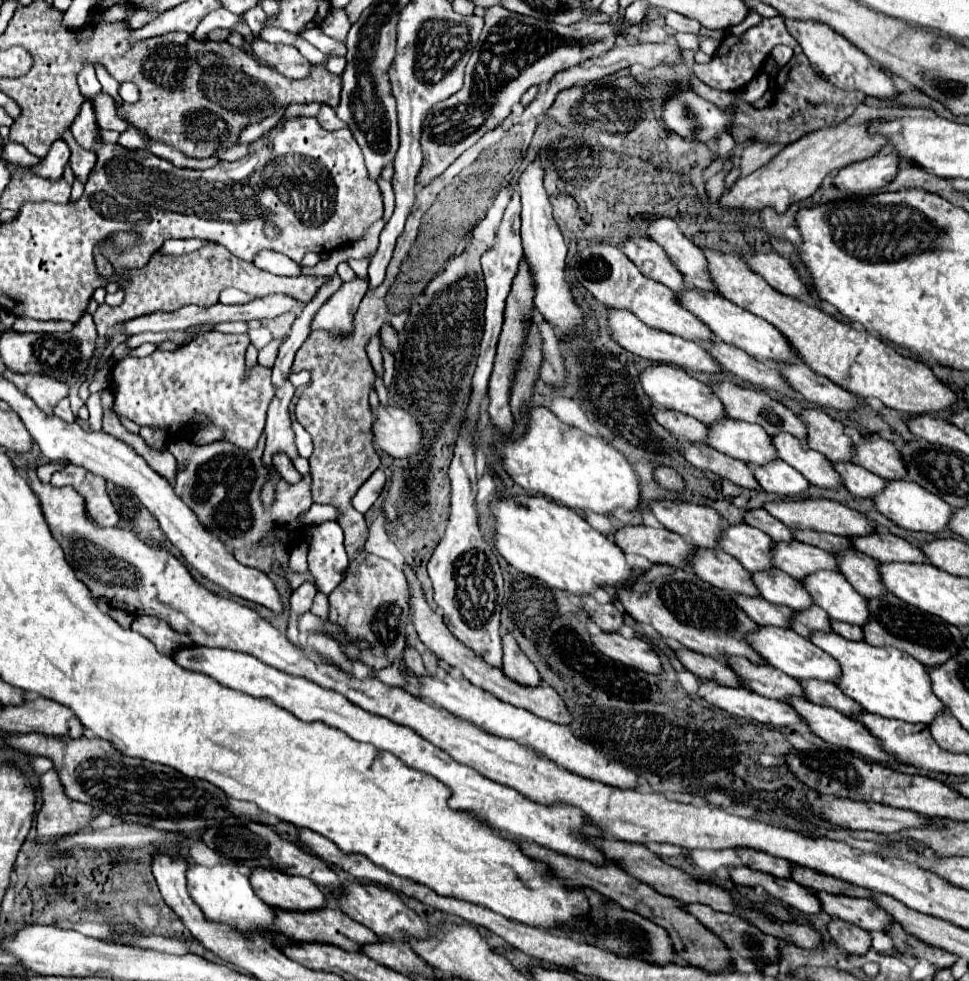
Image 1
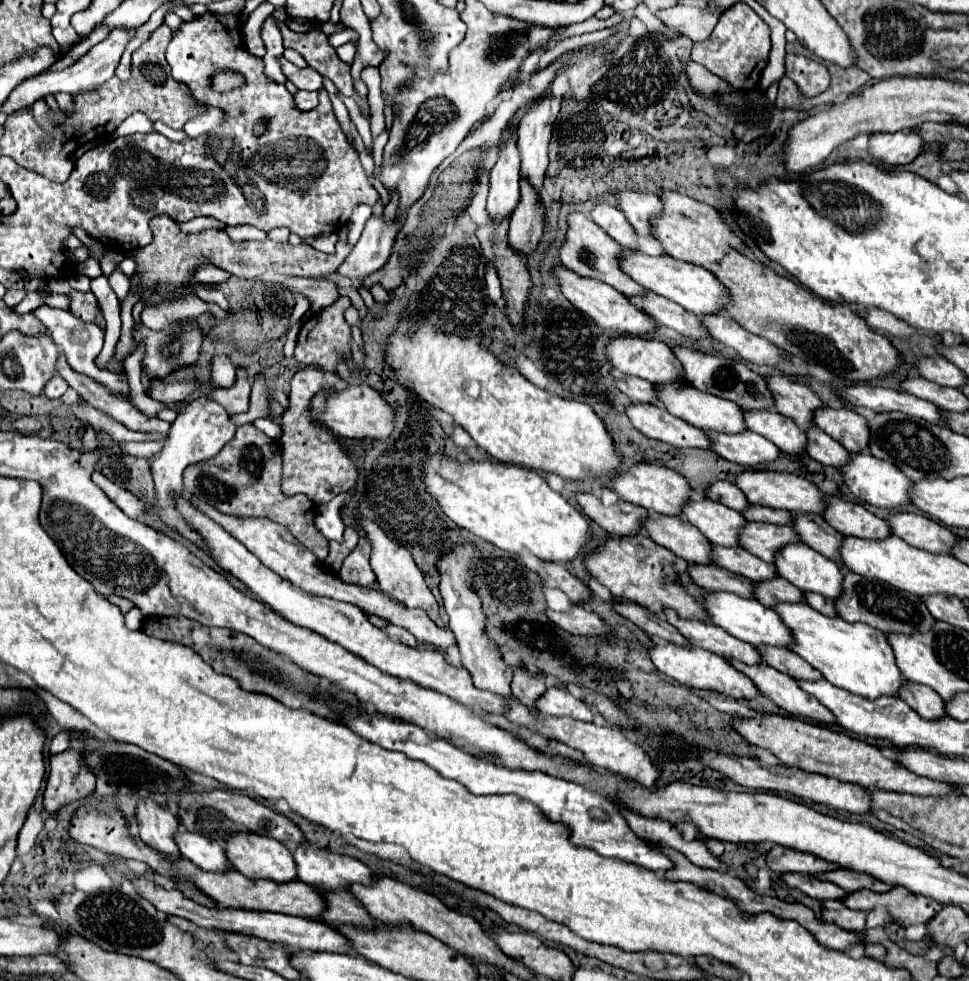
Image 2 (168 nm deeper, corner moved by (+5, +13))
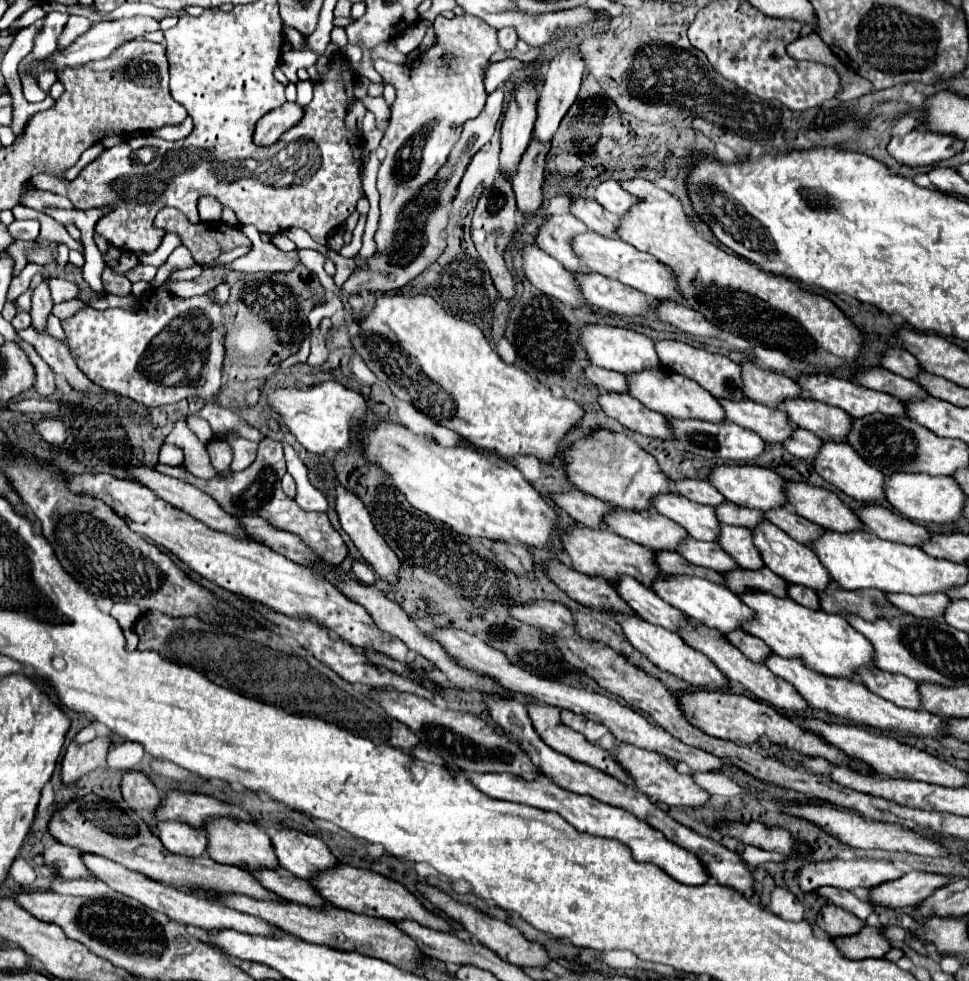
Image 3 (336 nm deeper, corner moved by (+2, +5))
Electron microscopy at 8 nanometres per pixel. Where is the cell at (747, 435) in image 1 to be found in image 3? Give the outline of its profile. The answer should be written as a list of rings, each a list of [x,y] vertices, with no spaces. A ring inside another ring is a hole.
[[[652,369],[652,371],[642,371],[642,373],[634,373],[632,377],[626,375],[628,379],[628,389],[630,395],[634,399],[638,399],[640,403],[644,403],[648,409],[662,413],[664,417],[678,417],[678,419],[702,419],[702,421],[710,421],[710,423],[718,423],[724,421],[724,409],[722,405],[710,397],[710,393],[706,393],[706,389],[702,389],[696,381],[688,381],[686,377],[678,375],[678,373],[670,373],[666,369]]]

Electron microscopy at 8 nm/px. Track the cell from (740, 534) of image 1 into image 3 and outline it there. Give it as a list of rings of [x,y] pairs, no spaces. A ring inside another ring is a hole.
[[[676,493],[660,495],[652,503],[658,513],[682,525],[690,537],[700,541],[718,541],[720,521],[714,515],[714,507],[694,503]]]

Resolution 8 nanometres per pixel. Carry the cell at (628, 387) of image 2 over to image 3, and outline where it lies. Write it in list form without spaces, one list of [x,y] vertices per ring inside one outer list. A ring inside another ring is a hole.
[[[588,365],[586,367],[586,377],[596,385],[602,387],[608,393],[628,393],[628,381],[622,373],[616,371],[608,371],[596,365]]]

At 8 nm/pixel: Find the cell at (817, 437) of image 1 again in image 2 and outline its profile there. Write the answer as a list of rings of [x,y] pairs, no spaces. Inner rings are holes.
[[[769,375],[765,381],[779,413],[791,417],[799,427],[813,425],[813,411],[823,407],[823,401],[807,385],[791,381],[783,375]]]

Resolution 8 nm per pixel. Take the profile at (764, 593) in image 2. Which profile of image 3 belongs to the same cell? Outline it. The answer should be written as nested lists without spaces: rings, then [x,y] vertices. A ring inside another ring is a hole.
[[[766,567],[758,571],[738,569],[734,573],[724,573],[724,577],[726,577],[726,587],[736,595],[744,595],[748,591],[762,591],[778,597],[788,597],[788,583]]]

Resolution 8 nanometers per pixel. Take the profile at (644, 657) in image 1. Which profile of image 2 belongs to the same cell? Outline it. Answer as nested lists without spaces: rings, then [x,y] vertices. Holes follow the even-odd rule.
[[[577,605],[569,611],[563,611],[563,613],[547,609],[545,615],[557,627],[561,627],[573,635],[607,635],[613,631],[613,627],[609,627],[605,621],[601,621],[593,611],[587,611]]]

